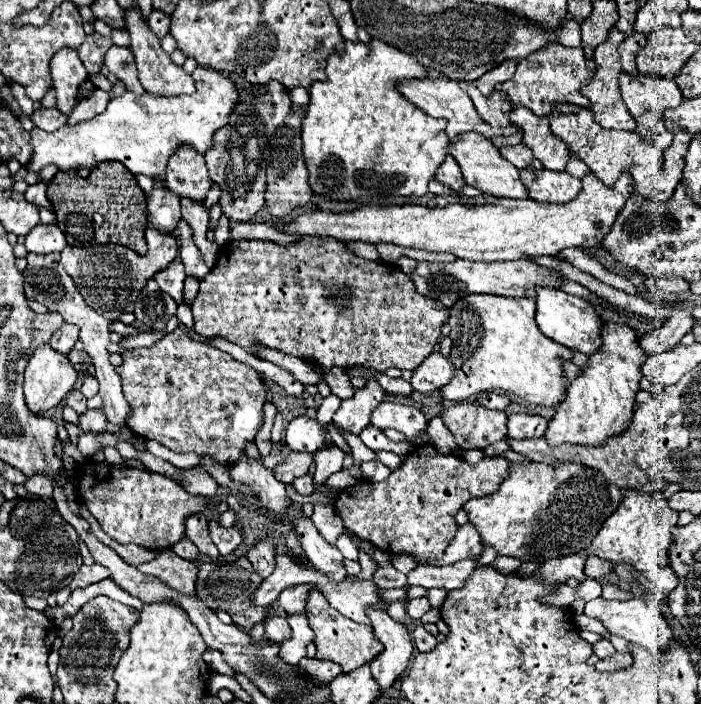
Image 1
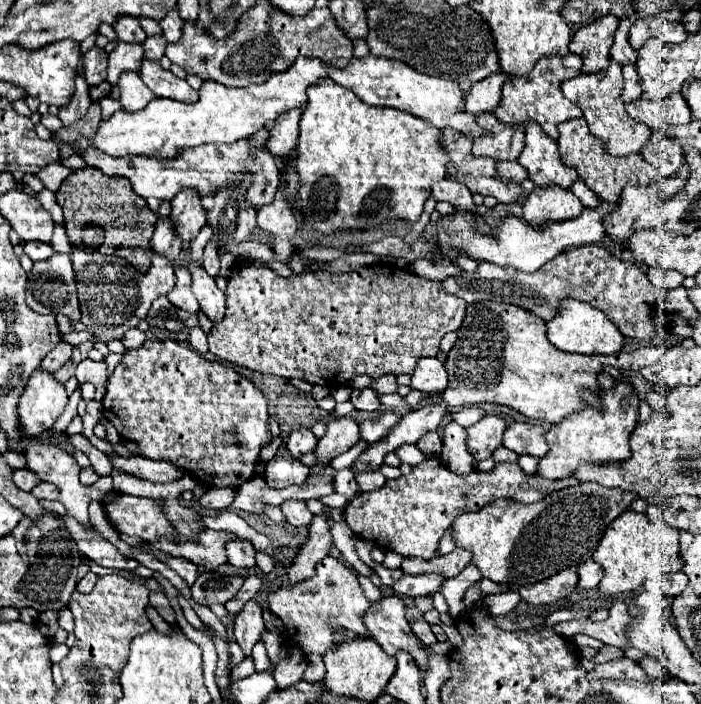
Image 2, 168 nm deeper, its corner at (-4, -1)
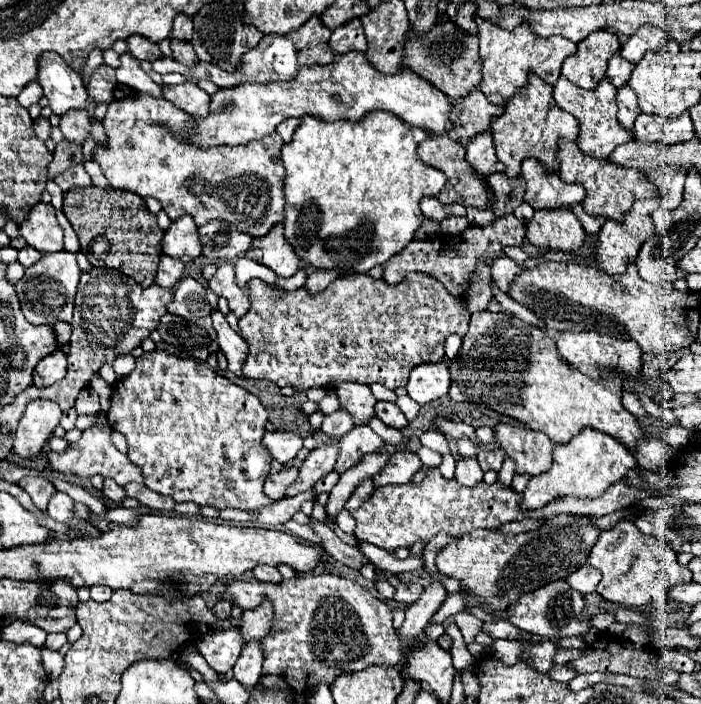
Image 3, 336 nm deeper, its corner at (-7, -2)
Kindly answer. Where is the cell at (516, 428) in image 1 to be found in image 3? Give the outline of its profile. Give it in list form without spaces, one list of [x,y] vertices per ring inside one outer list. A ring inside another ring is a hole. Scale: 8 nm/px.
[[[501,423],[495,427],[495,441],[515,461],[517,473],[539,475],[551,469],[553,443],[545,433]]]

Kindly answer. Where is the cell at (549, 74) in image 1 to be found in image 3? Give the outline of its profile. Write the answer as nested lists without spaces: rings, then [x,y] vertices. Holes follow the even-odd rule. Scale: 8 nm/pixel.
[[[529,73],[527,87],[517,89],[517,93],[507,101],[505,113],[495,117],[491,123],[493,139],[495,139],[495,149],[497,157],[501,163],[505,163],[505,173],[509,177],[519,175],[521,161],[527,157],[539,159],[549,171],[557,169],[557,141],[559,137],[565,139],[577,139],[579,135],[579,121],[571,117],[565,109],[559,109],[553,99],[553,85],[547,85],[545,81],[539,81],[535,73]]]

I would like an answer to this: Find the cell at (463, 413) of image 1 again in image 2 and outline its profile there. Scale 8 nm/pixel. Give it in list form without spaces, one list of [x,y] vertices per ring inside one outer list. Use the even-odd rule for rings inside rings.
[[[484,416],[478,424],[468,428],[468,450],[476,460],[490,458],[498,446],[502,446],[506,422],[498,416]]]

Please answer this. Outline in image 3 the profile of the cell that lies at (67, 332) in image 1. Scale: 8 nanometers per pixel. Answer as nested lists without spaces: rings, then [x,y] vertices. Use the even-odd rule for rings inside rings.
[[[57,349],[55,353],[51,353],[39,361],[39,365],[33,371],[33,385],[49,387],[49,385],[57,383],[59,379],[63,379],[65,371],[67,371],[67,357],[61,349]]]

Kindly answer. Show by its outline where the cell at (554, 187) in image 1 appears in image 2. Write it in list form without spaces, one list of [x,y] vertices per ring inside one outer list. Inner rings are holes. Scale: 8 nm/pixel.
[[[534,188],[524,204],[524,220],[532,228],[542,228],[548,222],[564,222],[580,216],[582,204],[578,198],[564,188]]]

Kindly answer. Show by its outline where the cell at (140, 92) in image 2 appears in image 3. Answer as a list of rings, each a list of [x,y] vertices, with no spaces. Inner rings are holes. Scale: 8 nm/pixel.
[[[141,91],[109,105],[103,119],[109,139],[107,145],[95,145],[93,161],[101,165],[111,187],[161,201],[163,211],[173,221],[185,213],[191,215],[197,225],[223,219],[251,237],[265,235],[275,223],[283,221],[283,139],[277,133],[245,145],[201,149],[175,139],[165,129],[157,127],[157,123],[183,131],[191,125],[191,117],[177,109],[171,101],[157,99]]]

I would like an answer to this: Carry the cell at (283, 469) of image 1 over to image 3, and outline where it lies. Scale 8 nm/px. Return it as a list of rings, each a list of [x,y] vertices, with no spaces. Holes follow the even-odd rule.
[[[283,467],[279,473],[269,475],[269,477],[265,479],[265,493],[267,493],[267,497],[271,497],[271,499],[281,499],[281,497],[285,497],[287,487],[295,481],[297,473],[299,473],[297,467]]]

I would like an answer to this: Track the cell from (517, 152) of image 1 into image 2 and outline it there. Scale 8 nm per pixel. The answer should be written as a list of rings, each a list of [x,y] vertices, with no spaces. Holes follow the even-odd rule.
[[[496,162],[496,172],[502,178],[502,182],[520,184],[522,180],[528,178],[528,174],[524,172],[524,166],[520,166],[518,162]]]

